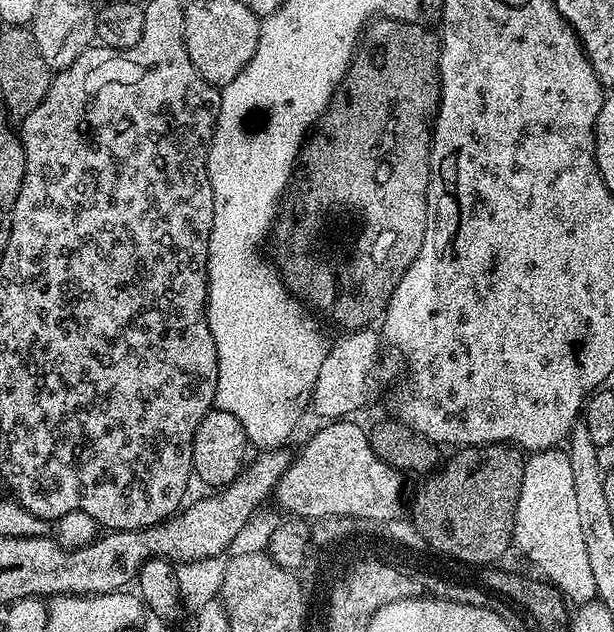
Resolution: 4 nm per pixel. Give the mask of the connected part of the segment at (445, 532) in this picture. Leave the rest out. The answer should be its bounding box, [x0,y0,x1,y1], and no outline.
[411,444,526,564]

